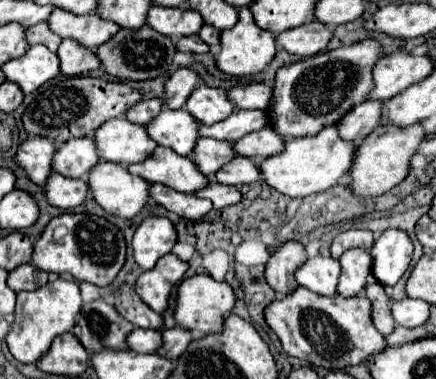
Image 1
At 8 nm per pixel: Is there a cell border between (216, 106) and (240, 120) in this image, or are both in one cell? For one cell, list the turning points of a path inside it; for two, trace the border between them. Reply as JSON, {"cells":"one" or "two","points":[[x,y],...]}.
{"cells":"two","points":[[202,125],[210,126],[214,123],[224,121],[225,118],[230,117],[230,115],[232,115],[232,113],[234,113],[234,111],[237,110]]}

